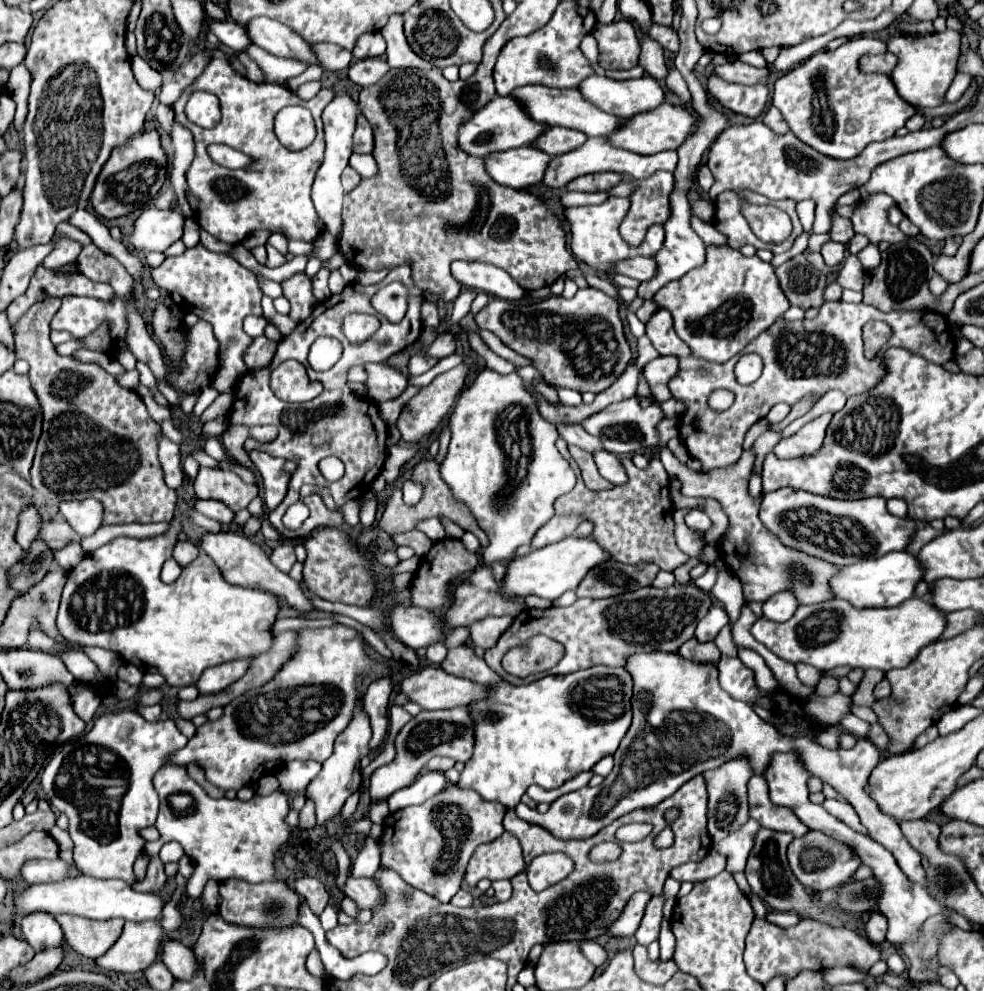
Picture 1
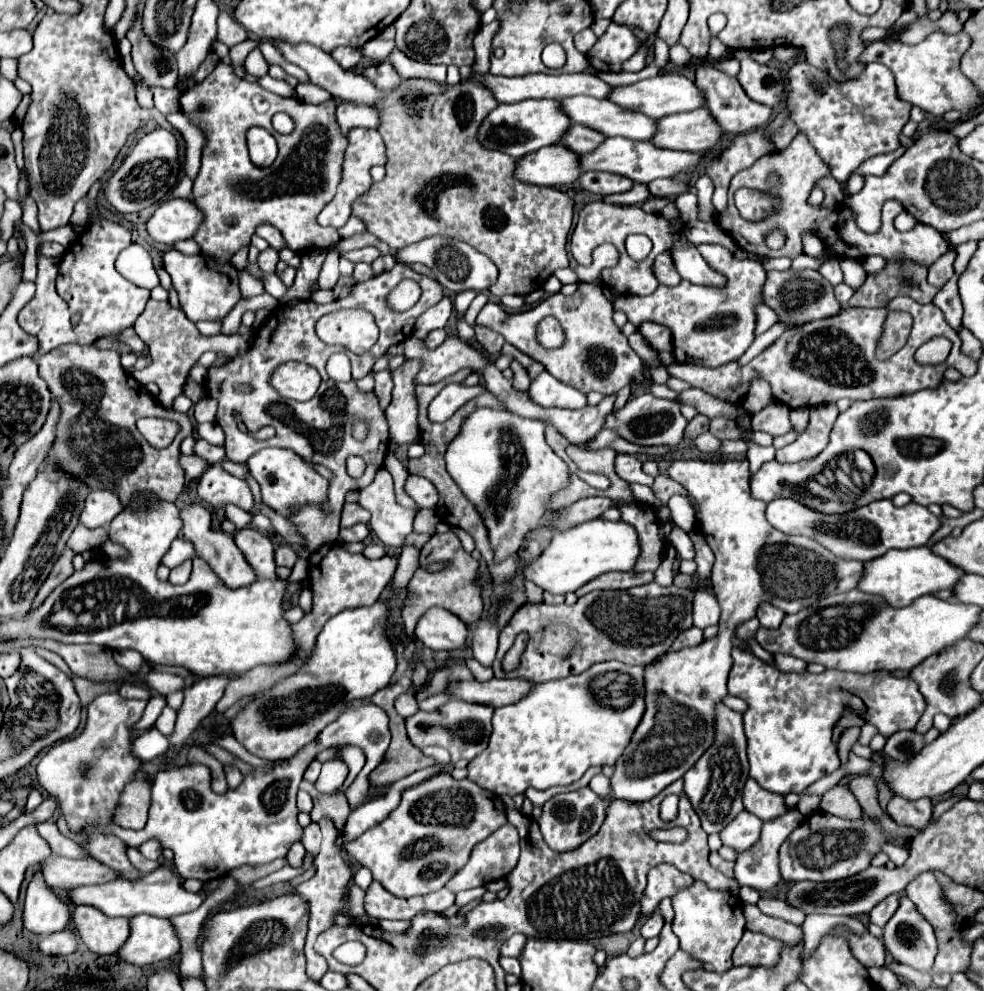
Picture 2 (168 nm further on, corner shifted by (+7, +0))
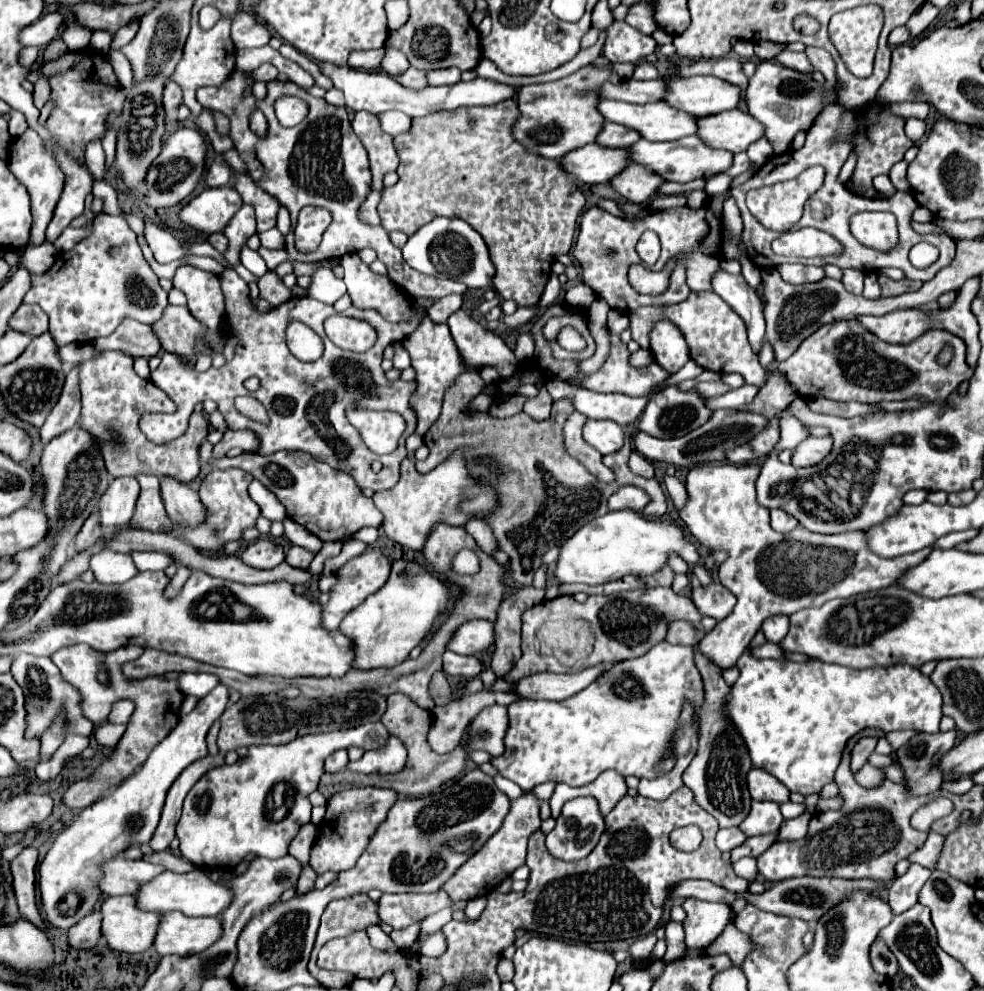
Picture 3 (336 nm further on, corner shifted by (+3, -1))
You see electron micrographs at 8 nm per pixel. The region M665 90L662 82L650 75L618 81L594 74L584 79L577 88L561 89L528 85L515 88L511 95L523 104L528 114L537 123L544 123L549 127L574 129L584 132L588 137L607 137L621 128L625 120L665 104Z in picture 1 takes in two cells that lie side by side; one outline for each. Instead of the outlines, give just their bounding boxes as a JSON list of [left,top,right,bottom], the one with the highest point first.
[[577,74,666,120],[511,85,625,137]]

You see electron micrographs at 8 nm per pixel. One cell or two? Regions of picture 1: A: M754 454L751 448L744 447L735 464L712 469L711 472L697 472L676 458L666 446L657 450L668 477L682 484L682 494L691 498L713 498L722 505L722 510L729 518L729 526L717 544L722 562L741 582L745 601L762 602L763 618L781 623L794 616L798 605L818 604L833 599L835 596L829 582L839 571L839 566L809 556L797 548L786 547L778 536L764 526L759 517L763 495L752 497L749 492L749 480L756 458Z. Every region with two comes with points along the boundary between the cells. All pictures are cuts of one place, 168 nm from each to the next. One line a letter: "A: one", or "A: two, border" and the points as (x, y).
A: two, border (762, 603), (773, 593), (788, 590), (798, 604)

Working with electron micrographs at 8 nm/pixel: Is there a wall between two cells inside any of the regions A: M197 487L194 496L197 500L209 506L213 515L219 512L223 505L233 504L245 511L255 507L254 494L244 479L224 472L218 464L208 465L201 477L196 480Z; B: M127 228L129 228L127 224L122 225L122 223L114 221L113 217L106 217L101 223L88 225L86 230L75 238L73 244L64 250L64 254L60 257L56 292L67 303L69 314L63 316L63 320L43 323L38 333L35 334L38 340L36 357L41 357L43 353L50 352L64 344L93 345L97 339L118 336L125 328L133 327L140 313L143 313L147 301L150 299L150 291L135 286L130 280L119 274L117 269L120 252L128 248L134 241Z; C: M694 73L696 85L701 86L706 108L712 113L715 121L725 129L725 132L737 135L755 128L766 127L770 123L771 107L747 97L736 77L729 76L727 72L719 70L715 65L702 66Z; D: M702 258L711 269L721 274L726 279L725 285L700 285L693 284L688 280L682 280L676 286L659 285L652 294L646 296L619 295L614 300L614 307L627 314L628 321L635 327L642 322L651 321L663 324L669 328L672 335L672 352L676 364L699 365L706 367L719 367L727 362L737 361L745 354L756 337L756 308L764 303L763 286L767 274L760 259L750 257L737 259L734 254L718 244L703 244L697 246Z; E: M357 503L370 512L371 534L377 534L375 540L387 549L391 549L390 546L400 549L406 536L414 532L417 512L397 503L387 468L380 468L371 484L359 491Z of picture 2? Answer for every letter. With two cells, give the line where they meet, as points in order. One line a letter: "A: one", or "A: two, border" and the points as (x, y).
A: one
B: one
C: one
D: one
E: one

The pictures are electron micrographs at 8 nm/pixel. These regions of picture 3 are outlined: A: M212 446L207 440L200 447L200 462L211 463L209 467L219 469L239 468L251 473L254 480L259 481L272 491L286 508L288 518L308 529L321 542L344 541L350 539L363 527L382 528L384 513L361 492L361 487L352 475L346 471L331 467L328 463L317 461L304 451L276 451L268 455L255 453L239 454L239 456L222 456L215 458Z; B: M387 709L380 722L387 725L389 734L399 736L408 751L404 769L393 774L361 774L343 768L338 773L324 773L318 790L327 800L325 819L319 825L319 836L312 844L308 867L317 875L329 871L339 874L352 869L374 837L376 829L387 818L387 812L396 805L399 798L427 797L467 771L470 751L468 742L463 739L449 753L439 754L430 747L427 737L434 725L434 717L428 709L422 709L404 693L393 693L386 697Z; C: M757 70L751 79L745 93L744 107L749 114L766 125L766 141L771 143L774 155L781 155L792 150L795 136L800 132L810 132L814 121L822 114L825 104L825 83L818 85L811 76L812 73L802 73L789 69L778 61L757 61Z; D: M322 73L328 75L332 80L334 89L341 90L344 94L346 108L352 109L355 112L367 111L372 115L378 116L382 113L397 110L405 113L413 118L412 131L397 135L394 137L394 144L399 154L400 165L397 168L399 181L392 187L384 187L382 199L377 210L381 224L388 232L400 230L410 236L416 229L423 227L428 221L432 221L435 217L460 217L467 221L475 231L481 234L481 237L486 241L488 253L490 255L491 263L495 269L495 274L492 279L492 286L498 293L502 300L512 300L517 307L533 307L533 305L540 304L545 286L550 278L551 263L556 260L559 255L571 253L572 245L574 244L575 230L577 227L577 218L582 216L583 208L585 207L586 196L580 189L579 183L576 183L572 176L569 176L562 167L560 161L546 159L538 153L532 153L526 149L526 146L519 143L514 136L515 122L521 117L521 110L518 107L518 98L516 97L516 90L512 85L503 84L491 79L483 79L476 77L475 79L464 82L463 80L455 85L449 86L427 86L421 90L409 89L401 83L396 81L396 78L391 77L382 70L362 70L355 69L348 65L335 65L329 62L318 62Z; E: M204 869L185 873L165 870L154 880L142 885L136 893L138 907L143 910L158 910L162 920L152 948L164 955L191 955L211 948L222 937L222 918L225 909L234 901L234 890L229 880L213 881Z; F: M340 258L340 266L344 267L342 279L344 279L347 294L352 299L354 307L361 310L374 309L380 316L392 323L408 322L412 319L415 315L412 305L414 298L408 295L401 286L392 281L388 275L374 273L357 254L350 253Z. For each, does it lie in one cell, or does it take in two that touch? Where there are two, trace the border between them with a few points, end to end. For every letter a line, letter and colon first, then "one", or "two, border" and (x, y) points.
A: one
B: two, border (401, 796), (392, 788), (368, 785), (346, 788), (335, 792), (328, 798)
C: one
D: two, border (515, 96), (510, 96), (493, 104), (464, 105), (451, 109), (441, 109), (413, 118)
E: two, border (162, 914), (171, 910), (178, 910), (190, 916), (217, 916)
F: one

